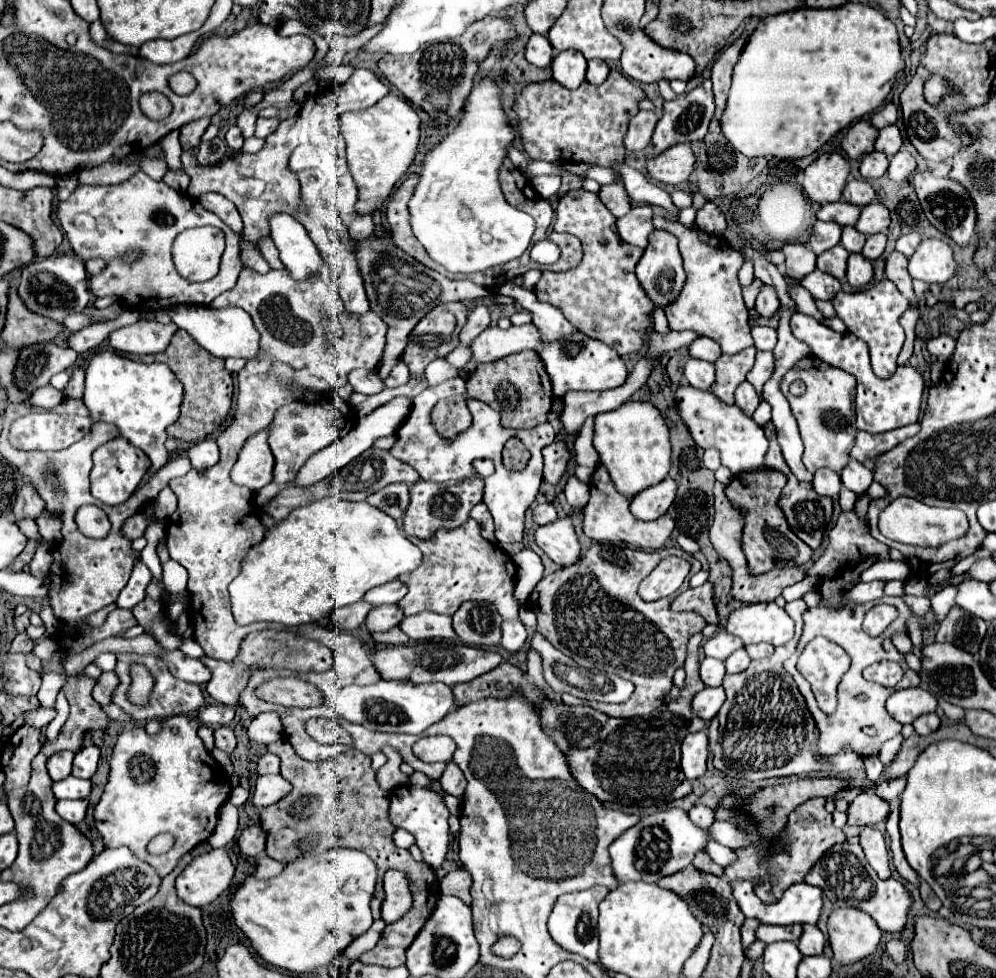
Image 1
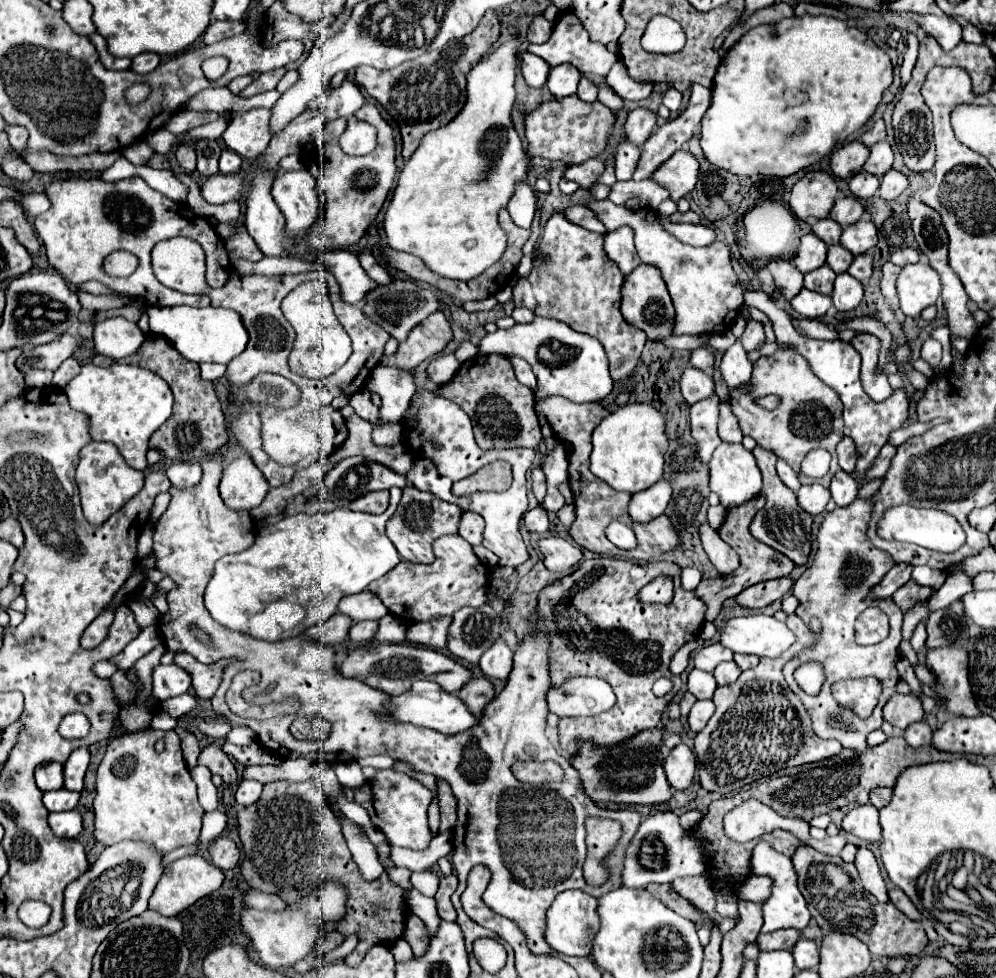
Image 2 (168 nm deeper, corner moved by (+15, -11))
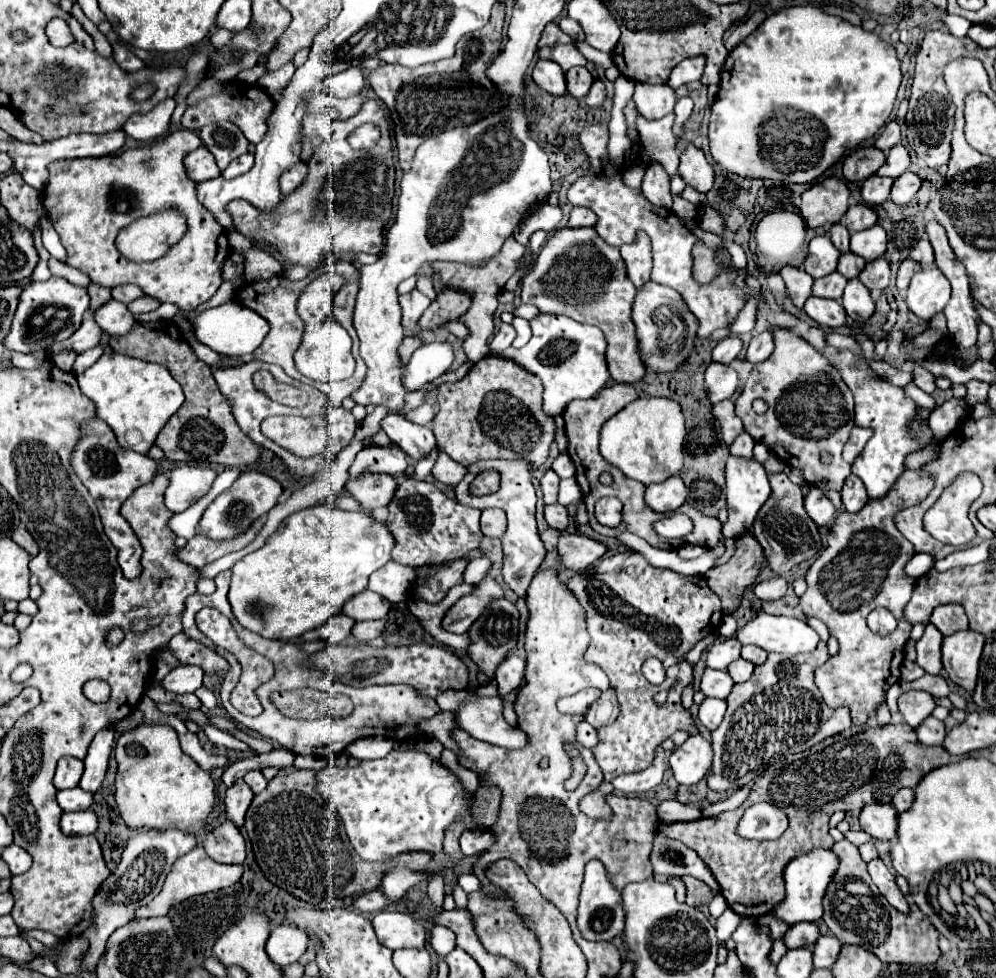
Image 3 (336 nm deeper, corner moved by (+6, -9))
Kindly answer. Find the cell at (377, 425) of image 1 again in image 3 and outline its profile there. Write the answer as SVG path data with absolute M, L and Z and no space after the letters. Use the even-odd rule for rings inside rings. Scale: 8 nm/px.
M431 342L421 346L413 352L409 362L405 364L403 372L403 386L405 390L421 390L431 380L439 378L443 372L449 370L453 362L453 348L447 342Z

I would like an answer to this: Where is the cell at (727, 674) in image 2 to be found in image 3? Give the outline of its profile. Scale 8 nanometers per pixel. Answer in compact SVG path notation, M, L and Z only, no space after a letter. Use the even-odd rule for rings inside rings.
M739 658L739 660L735 660L729 668L727 668L727 672L729 672L729 676L733 678L733 682L745 682L745 680L749 680L751 678L751 674L753 674L753 664L751 662L747 662L747 660L743 660L743 658Z

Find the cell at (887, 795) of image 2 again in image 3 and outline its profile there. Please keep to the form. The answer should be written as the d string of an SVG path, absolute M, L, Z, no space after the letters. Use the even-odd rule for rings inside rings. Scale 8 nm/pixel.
M901 788L895 796L893 796L893 808L897 810L897 812L903 812L903 810L907 810L909 806L911 806L911 802L913 802L913 790L911 788Z

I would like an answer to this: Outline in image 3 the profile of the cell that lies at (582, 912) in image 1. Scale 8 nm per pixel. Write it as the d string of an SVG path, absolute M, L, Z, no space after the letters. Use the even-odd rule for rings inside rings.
M597 860L589 862L585 868L585 880L581 884L579 908L577 908L577 928L581 936L589 942L603 942L603 940L611 942L623 934L623 924L625 924L625 912L621 906L621 894L609 884L601 862Z

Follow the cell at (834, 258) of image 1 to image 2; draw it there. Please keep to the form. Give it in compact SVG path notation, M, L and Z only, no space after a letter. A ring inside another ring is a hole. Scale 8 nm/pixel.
M824 264L824 266L820 266L818 270L808 272L808 274L804 276L804 288L830 296L830 294L832 294L832 288L834 288L834 278L836 278L836 274L832 272L832 268L828 268L828 266Z

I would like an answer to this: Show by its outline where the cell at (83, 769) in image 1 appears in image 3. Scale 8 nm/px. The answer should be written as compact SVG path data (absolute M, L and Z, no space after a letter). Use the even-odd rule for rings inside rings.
M105 728L99 730L87 750L87 756L83 760L85 770L79 782L79 788L87 790L87 792L97 792L105 772L107 772L107 762L109 762L109 754L113 750L113 742L115 742L115 730L113 728Z

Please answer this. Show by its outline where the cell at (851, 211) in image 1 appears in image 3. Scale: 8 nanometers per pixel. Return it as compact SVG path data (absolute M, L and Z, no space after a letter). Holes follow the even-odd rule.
M837 222L829 228L829 238L833 240L833 244L837 246L839 252L849 252L849 230L841 222Z

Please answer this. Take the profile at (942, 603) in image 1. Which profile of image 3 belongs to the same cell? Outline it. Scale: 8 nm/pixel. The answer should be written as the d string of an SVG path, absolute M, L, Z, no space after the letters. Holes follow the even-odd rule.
M927 624L925 634L917 640L917 664L929 674L941 674L941 632Z

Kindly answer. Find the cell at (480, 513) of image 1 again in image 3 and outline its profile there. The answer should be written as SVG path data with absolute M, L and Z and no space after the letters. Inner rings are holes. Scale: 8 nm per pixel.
M489 508L481 514L481 532L487 538L501 538L505 532L505 514L499 508Z

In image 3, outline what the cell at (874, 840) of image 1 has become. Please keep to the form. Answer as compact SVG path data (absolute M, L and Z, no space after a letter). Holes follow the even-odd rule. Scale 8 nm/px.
M875 858L867 864L869 868L869 874L871 874L871 880L873 884L879 888L879 892L891 902L893 908L897 908L899 912L909 912L909 904L907 904L907 898L899 892L897 884L895 884L895 876L887 870L887 866Z

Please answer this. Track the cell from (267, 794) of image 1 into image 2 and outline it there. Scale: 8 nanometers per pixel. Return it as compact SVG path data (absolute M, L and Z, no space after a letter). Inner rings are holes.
M242 780L236 792L236 802L238 806L250 806L260 798L262 792L262 784L256 780Z

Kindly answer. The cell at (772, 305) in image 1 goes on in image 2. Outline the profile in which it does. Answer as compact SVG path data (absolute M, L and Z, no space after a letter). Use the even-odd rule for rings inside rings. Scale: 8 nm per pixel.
M750 320L744 334L740 336L740 342L744 346L746 352L754 352L754 350L760 350L766 342L766 336L764 336L764 326L756 320Z

